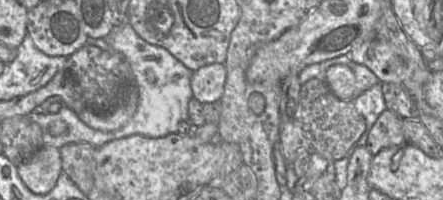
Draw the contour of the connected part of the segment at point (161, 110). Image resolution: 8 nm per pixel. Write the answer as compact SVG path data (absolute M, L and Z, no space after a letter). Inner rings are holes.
M128 23L115 27L104 39L108 41L112 50L123 54L131 66L134 83L138 89L138 103L134 116L122 128L104 132L87 126L78 118L75 112L63 103L60 110L55 114L36 114L31 112L27 117L41 126L45 145L60 149L67 144L82 142L99 148L113 140L132 135L159 138L171 133L177 133L179 123L181 121L188 121L188 104L193 98L191 88L192 70L185 67L166 49L149 44L143 40ZM58 120L64 121L67 124L68 131L63 135L52 137L48 133L48 126L50 123Z

